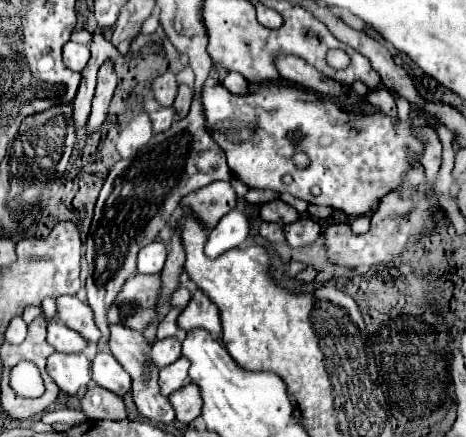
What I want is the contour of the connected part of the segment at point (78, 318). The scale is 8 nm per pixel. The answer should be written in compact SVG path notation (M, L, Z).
M63 295L57 299L57 319L67 325L69 329L81 333L87 341L97 343L99 339L99 329L95 327L93 321L93 311L89 309L87 303L79 301L77 297Z

